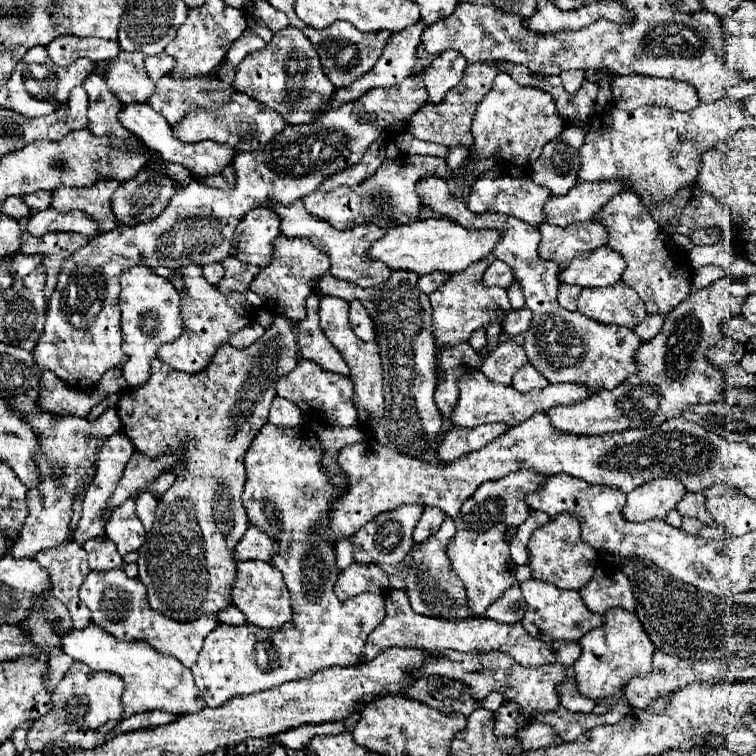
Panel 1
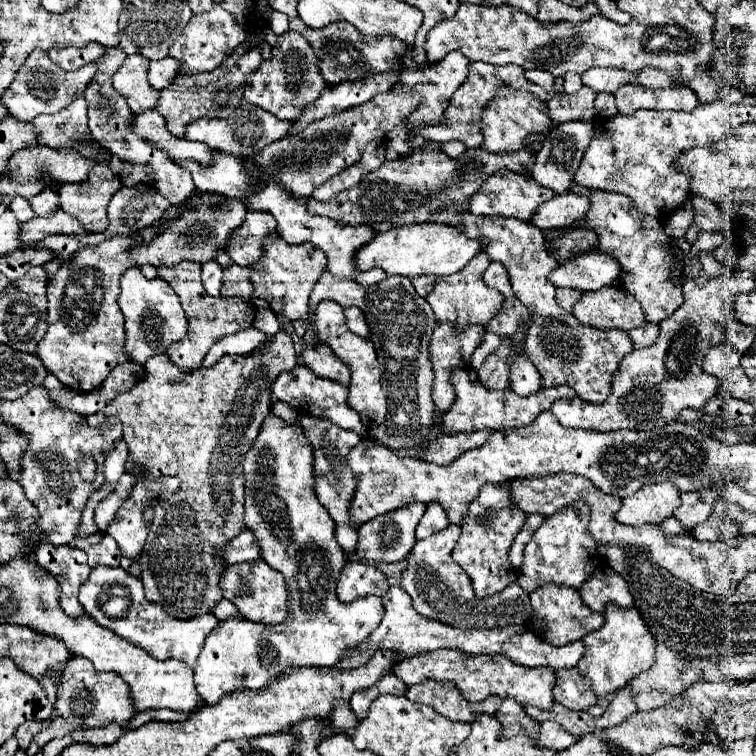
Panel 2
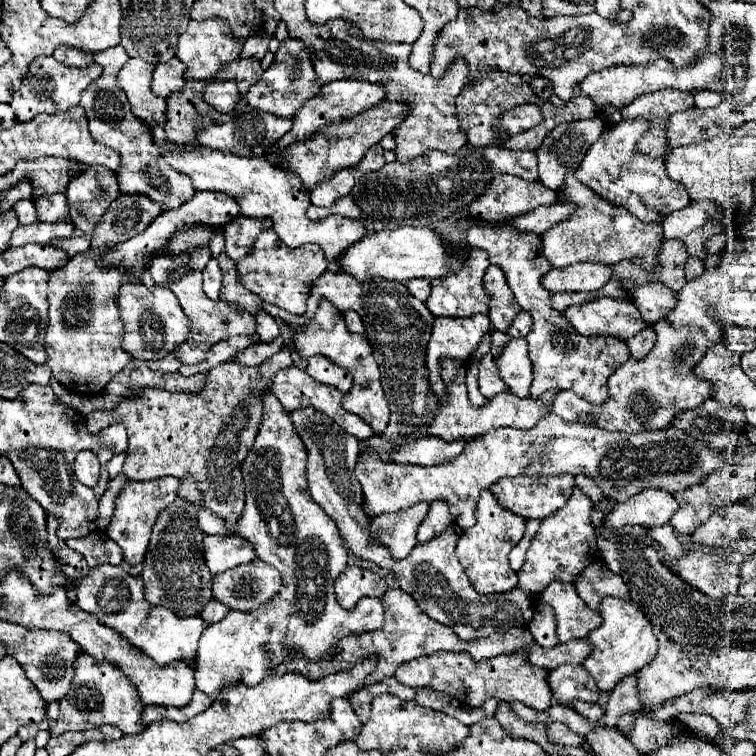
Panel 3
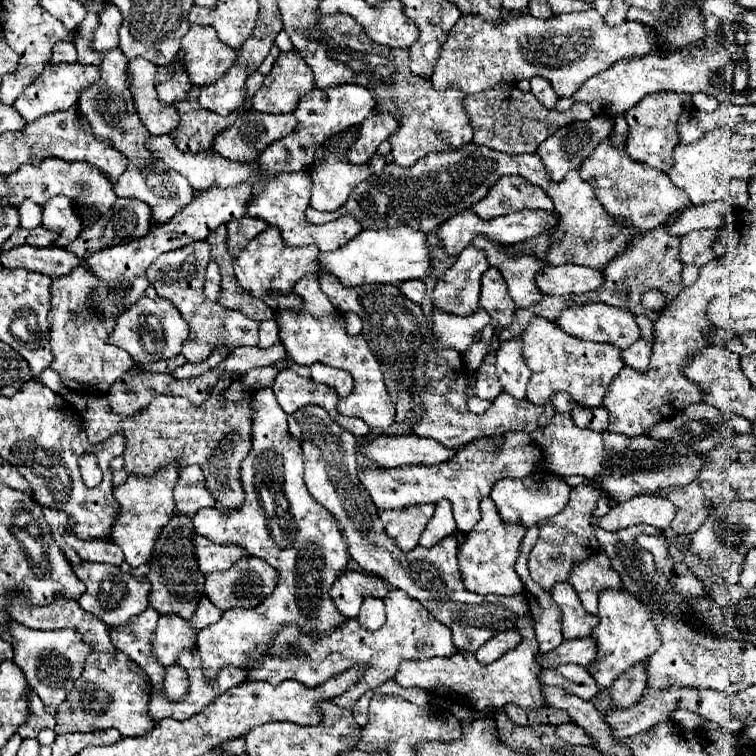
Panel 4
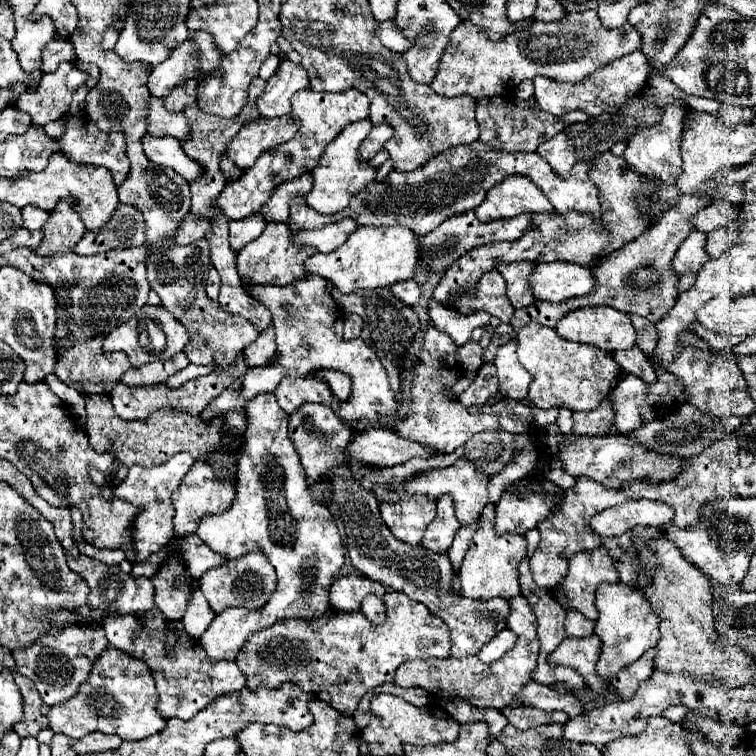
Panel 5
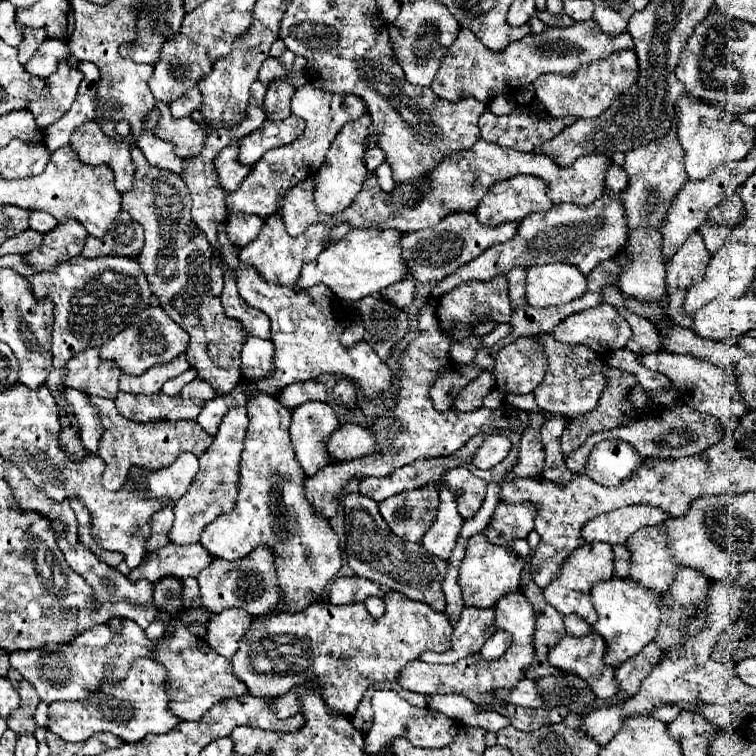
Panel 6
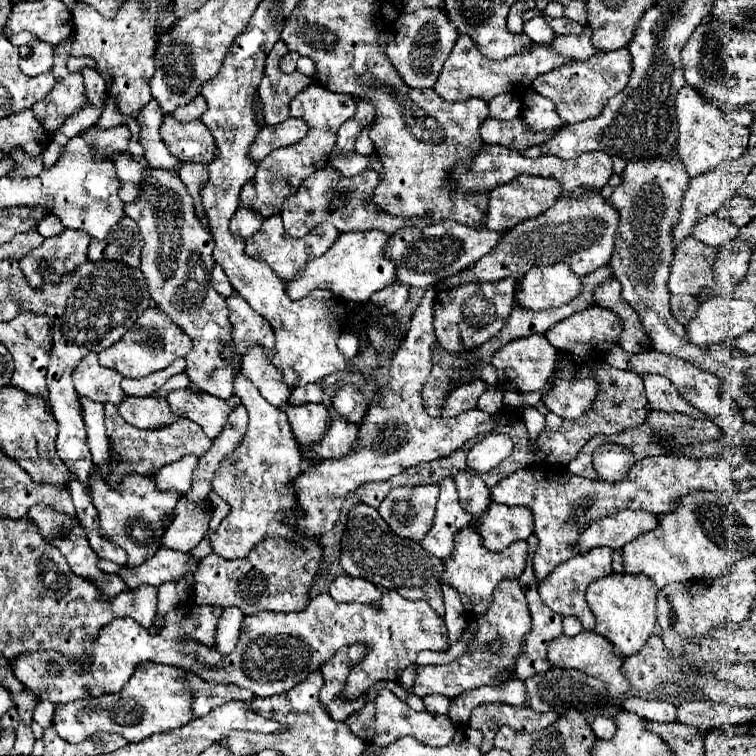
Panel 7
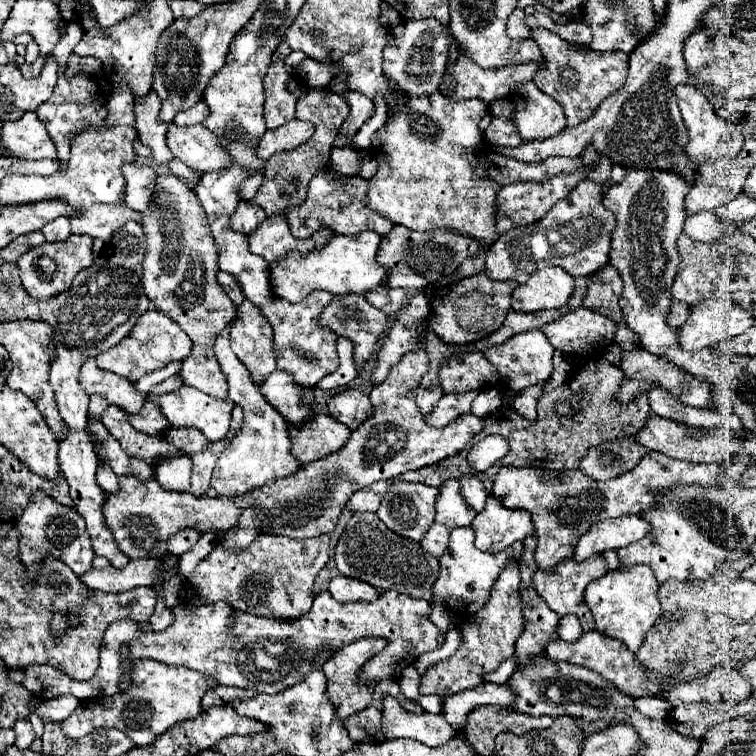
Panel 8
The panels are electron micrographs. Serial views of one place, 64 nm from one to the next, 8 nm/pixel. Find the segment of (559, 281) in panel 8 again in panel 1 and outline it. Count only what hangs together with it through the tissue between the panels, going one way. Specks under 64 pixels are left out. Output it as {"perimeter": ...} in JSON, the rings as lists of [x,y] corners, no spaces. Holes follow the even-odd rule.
{"perimeter":[[[600,246],[588,254],[576,256],[566,268],[558,270],[558,280],[564,284],[576,284],[582,288],[612,286],[620,280],[626,262],[616,252]]]}

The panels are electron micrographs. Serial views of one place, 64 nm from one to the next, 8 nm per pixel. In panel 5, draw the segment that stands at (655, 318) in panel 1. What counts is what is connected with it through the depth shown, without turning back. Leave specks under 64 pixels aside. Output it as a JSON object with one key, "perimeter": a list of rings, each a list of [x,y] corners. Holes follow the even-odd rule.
{"perimeter":[[[634,346],[634,348],[628,348],[624,352],[616,352],[614,360],[628,374],[640,376],[644,382],[656,382],[656,372],[648,364],[648,356],[640,348]]]}

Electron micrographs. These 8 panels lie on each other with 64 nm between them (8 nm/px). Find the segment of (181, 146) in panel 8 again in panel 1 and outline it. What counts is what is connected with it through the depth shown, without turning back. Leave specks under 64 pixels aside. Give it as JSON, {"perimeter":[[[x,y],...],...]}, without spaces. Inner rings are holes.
{"perimeter":[[[120,50],[120,54],[108,66],[104,80],[108,82],[108,88],[116,96],[120,96],[124,104],[148,102],[148,98],[156,90],[154,82],[146,74],[142,52]]]}

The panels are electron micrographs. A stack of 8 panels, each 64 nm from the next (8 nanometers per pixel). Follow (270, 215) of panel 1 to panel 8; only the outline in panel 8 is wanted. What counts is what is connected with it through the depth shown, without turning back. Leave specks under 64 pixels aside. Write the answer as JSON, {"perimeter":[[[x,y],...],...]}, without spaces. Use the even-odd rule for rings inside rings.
{"perimeter":[[[240,200],[236,212],[232,214],[230,224],[232,224],[232,228],[236,232],[250,234],[252,230],[256,230],[262,224],[264,218],[266,218],[266,212],[262,208],[256,208],[256,204],[250,204],[250,202]]]}

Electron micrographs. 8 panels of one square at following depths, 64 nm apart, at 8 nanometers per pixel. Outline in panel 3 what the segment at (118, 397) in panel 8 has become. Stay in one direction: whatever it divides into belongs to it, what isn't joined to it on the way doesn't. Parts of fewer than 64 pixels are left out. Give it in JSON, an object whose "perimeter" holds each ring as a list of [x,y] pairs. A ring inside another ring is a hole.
{"perimeter":[[[108,246],[70,258],[68,266],[52,272],[48,280],[50,308],[46,326],[46,364],[62,386],[88,396],[100,394],[132,360],[120,346],[124,326],[116,306],[116,292],[122,284],[122,272],[118,268],[98,266],[98,258],[106,254],[106,250]]]}

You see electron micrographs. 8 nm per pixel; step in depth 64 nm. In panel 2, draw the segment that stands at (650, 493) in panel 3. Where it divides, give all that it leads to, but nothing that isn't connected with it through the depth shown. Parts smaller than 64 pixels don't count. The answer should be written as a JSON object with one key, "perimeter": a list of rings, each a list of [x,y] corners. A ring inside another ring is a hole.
{"perimeter":[[[670,482],[648,484],[644,488],[640,488],[636,494],[622,500],[622,508],[616,512],[616,520],[620,524],[630,524],[630,526],[634,526],[634,524],[660,524],[668,516],[672,516],[678,506],[680,506],[680,492]]]}

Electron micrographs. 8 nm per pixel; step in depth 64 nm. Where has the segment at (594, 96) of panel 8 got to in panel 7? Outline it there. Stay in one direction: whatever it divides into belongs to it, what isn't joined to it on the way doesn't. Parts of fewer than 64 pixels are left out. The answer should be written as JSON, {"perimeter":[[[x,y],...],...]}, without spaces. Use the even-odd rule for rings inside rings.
{"perimeter":[[[536,16],[532,20],[528,20],[524,24],[524,32],[526,36],[536,42],[536,44],[542,44],[542,46],[550,46],[552,40],[554,40],[554,32],[552,28],[544,22],[544,16]],[[626,48],[614,52],[600,52],[600,56],[592,56],[592,60],[568,62],[562,68],[554,68],[548,74],[540,74],[536,76],[532,86],[538,94],[550,98],[556,104],[556,110],[564,124],[576,124],[598,116],[606,102],[628,84],[632,72],[630,64],[632,56]]]}

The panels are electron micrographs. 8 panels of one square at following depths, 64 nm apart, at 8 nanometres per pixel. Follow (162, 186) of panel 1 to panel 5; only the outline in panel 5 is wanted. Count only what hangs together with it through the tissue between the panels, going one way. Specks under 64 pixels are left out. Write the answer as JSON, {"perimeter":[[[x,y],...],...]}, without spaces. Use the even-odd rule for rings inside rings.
{"perimeter":[[[120,204],[112,220],[102,232],[86,232],[86,236],[74,248],[80,256],[92,256],[100,252],[108,252],[112,248],[132,248],[142,246],[146,240],[144,234],[144,220],[140,212],[132,206]]]}

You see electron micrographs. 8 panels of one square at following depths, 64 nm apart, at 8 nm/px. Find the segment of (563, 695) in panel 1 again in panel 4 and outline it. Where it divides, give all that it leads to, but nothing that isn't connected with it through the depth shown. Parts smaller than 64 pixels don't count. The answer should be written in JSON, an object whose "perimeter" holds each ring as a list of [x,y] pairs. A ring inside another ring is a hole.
{"perimeter":[[[556,666],[556,668],[542,668],[540,682],[546,686],[558,686],[568,690],[570,694],[580,696],[582,700],[590,700],[598,694],[598,686],[592,680],[590,672],[582,666]]]}

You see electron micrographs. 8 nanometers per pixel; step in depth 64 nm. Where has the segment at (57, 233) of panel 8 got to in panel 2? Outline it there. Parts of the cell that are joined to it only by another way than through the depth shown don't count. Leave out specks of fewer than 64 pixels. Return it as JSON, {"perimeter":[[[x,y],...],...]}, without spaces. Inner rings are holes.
{"perimeter":[[[16,196],[16,198],[12,200],[10,210],[16,214],[16,218],[18,218],[20,224],[24,224],[24,222],[28,222],[28,220],[32,220],[32,218],[36,216],[36,214],[32,212],[32,206],[28,204],[28,200],[24,200],[24,198],[20,198],[20,196]]]}

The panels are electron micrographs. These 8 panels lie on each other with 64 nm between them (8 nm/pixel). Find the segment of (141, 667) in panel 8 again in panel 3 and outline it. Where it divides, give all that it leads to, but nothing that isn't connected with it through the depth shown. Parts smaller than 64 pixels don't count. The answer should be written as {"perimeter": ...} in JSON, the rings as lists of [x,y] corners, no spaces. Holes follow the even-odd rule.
{"perimeter":[[[78,656],[76,664],[76,676],[72,680],[70,692],[60,700],[60,714],[56,720],[56,728],[52,730],[52,736],[58,736],[68,730],[94,730],[98,726],[116,726],[124,734],[140,734],[144,732],[142,722],[142,710],[144,704],[140,704],[140,696],[136,692],[136,686],[124,676],[120,668],[112,662],[98,662],[92,656]]]}

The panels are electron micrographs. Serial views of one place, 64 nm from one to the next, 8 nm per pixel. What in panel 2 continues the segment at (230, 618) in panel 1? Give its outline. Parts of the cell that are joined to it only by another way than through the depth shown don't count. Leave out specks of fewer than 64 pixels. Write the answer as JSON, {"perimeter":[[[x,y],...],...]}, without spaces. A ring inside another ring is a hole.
{"perimeter":[[[220,600],[220,602],[216,604],[216,608],[212,608],[212,614],[214,614],[218,620],[226,620],[226,618],[238,614],[238,610],[236,610],[228,600]]]}

